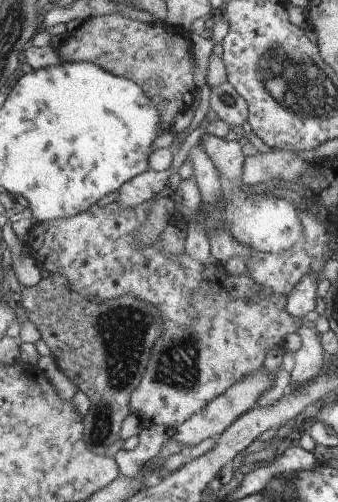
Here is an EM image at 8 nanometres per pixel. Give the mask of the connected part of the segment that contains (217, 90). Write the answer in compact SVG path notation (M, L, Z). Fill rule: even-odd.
M229 80L211 89L209 104L233 130L249 129L249 104Z

